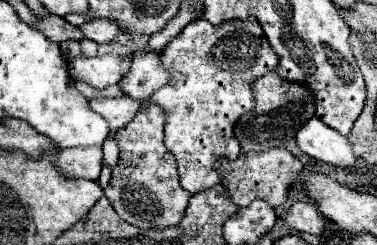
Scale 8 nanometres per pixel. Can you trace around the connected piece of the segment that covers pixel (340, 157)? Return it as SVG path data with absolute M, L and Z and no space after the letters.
M318 117L308 119L300 131L296 133L298 147L308 153L312 159L340 165L340 167L354 167L356 159L352 157L352 149L348 149L348 139L340 135L336 129L324 125Z

